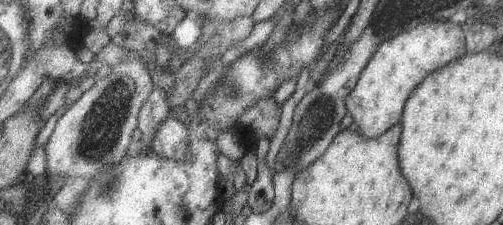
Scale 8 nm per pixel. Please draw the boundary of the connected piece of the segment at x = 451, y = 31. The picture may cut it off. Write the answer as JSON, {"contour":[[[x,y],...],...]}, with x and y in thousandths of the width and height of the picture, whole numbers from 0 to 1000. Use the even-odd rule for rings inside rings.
{"contour":[[[857,89],[755,196],[748,249],[732,280],[708,391],[690,427],[690,476],[702,520],[706,582],[716,582],[720,604],[732,613],[751,613],[795,551],[807,458],[835,373],[859,320],[873,316],[903,267],[926,249],[924,129],[926,111]]]}

